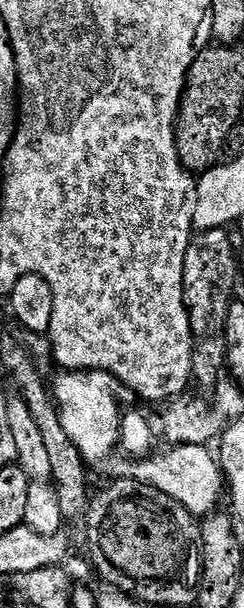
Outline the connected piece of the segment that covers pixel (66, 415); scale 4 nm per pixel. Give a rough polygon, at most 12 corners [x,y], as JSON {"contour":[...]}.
{"contour":[[63,370],[53,399],[88,465],[117,452],[121,392],[108,372]]}

